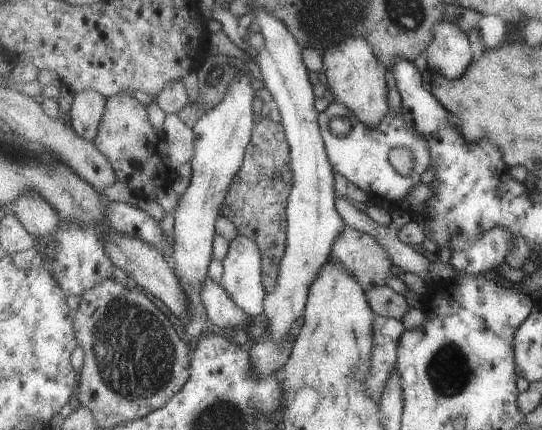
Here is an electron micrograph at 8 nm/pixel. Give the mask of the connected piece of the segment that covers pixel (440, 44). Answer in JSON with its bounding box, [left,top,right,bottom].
[428,21,479,80]

